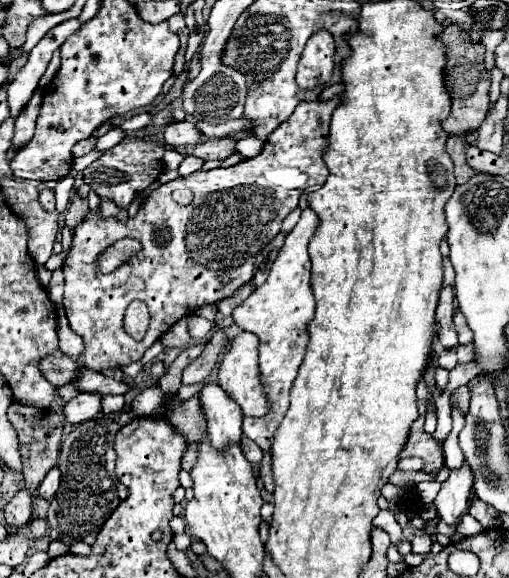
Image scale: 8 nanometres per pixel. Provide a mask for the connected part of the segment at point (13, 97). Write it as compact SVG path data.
M71 18L67 22L57 24L55 28L51 28L41 42L29 52L29 60L27 64L17 72L17 76L13 78L13 82L7 86L7 94L9 94L9 110L11 110L11 118L17 118L19 112L25 108L25 104L31 100L33 92L39 86L41 76L47 70L47 64L51 62L53 52L73 34L77 32L77 28L81 26L81 22L77 18Z

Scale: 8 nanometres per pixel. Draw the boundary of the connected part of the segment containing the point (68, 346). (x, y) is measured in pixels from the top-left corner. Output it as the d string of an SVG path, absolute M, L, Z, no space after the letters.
M65 310L57 312L57 332L59 332L59 348L63 350L63 354L77 360L79 354L83 352L83 340L69 328Z

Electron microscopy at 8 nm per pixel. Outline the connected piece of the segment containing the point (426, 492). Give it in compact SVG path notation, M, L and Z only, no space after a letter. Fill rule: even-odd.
M424 481L416 485L416 494L418 499L423 505L431 504L434 502L438 491L441 488L441 483L437 481Z

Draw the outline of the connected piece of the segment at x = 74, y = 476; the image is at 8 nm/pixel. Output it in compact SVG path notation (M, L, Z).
M111 418L89 420L73 428L65 438L59 454L61 486L51 500L47 522L51 540L61 540L67 546L83 540L93 544L97 538L97 528L105 524L111 512L129 496L129 490L115 478L115 450L113 440L119 432L119 424Z

